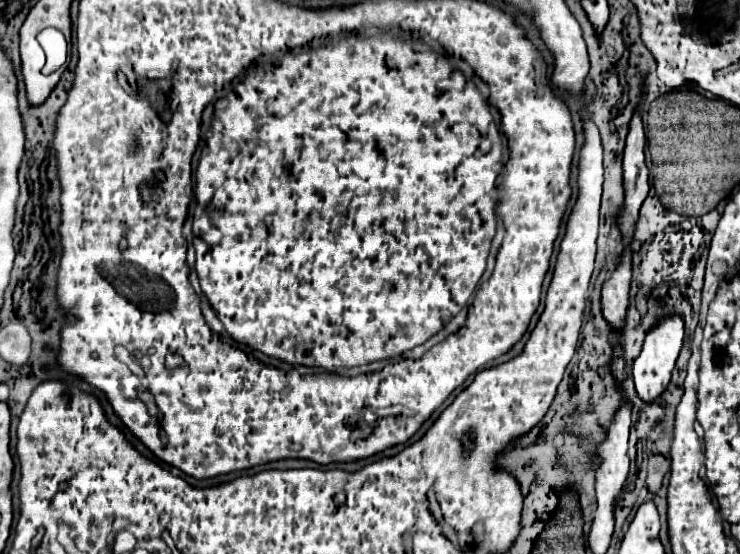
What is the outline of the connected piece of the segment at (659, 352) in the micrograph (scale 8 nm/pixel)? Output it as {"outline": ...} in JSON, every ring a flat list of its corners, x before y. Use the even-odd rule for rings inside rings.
{"outline":[[679,315,659,319,651,327,651,331,647,333,647,337,643,341,643,351,635,359,633,369,631,369,637,393,643,401,651,403,655,397,659,397,667,389,669,379,671,379,671,371,675,367,675,361,677,361,677,355,679,355,681,347,683,347,683,319]]}

